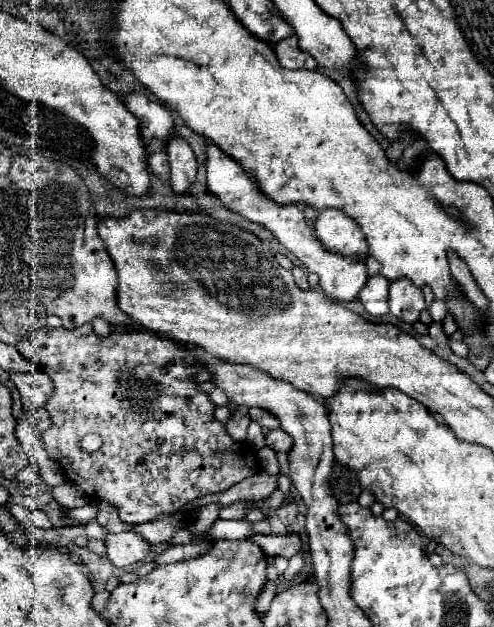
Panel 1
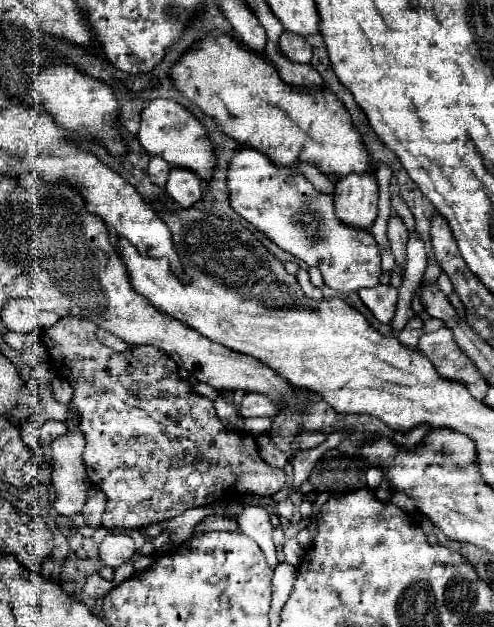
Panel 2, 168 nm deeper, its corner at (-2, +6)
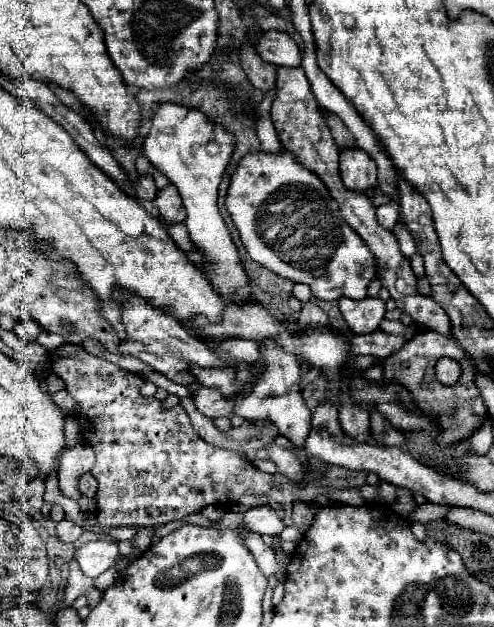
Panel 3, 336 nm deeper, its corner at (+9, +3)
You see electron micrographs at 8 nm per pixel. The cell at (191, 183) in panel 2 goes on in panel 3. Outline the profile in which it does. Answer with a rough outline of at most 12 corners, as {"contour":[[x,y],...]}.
{"contour":[[166,185],[156,195],[160,219],[166,225],[186,219],[180,193]]}

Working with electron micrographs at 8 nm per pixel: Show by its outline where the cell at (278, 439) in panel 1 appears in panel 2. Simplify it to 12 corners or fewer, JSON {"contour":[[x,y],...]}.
{"contour":[[323,432],[295,434],[297,450],[315,448],[325,440]]}

